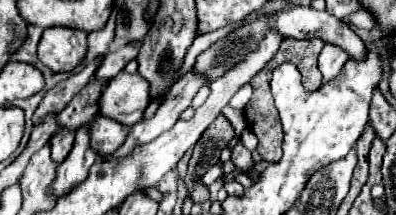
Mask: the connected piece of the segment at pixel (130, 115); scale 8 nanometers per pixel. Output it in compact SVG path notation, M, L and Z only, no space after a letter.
M120 71L102 91L98 107L108 119L130 127L142 119L142 113L150 101L148 83L138 73L130 75Z

